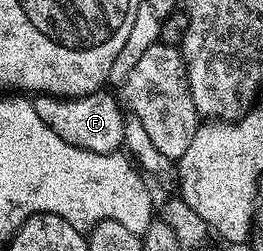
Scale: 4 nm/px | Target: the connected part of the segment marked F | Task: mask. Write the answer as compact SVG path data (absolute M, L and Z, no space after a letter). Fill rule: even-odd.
M108 90L91 92L85 96L46 96L37 95L32 100L38 118L54 130L66 142L88 151L110 153L117 151L124 143L125 113L121 103ZM121 112L121 113L120 113Z

